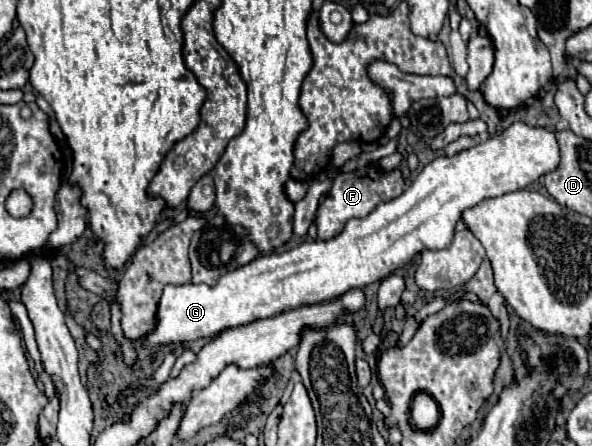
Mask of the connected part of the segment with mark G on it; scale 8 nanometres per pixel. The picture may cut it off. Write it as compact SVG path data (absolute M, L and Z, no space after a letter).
M514 122L504 132L474 148L436 158L424 166L412 186L398 198L380 204L362 220L350 220L344 230L330 240L304 242L282 254L272 252L258 256L254 264L226 272L214 288L206 284L166 286L158 304L158 324L156 330L146 336L146 346L210 338L220 330L250 324L258 318L270 318L304 304L318 304L342 296L352 288L378 282L424 248L446 248L466 208L474 208L486 198L522 190L540 176L554 172L558 164L560 152L554 130Z

